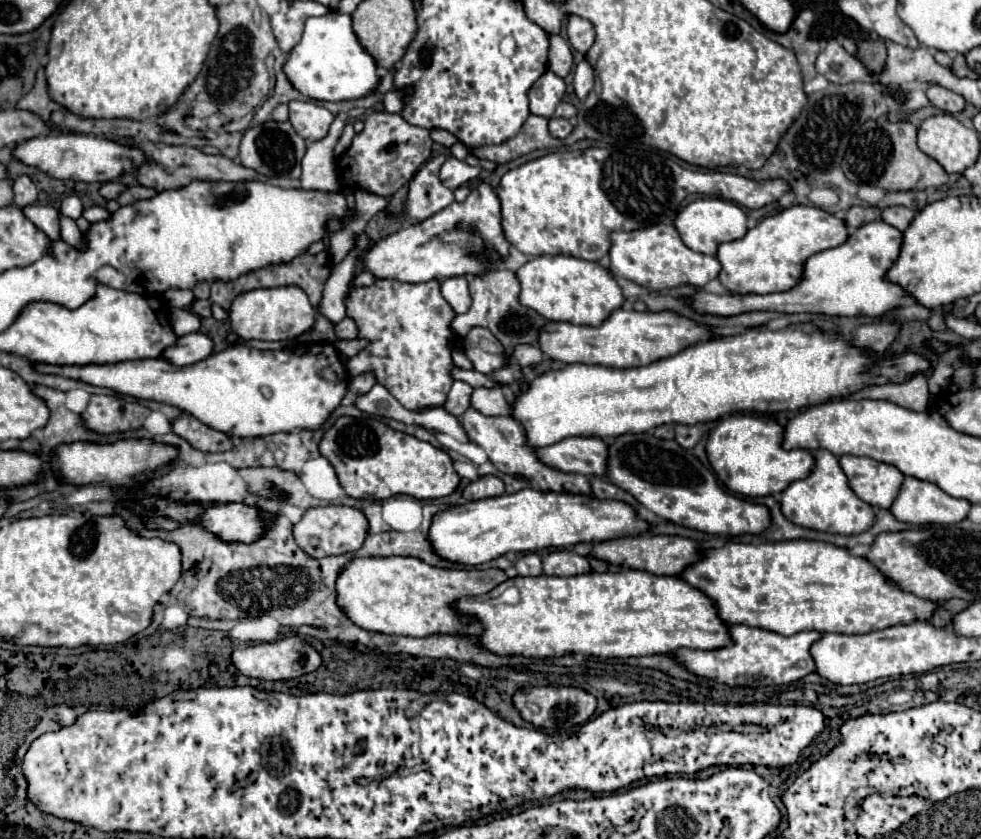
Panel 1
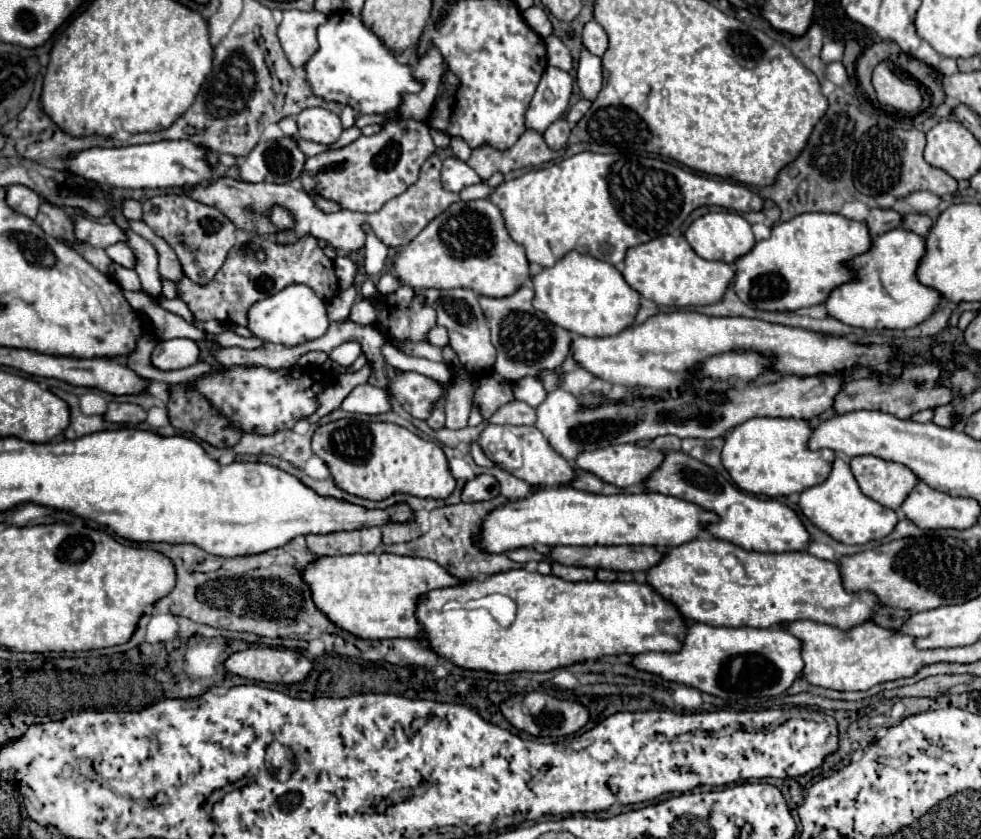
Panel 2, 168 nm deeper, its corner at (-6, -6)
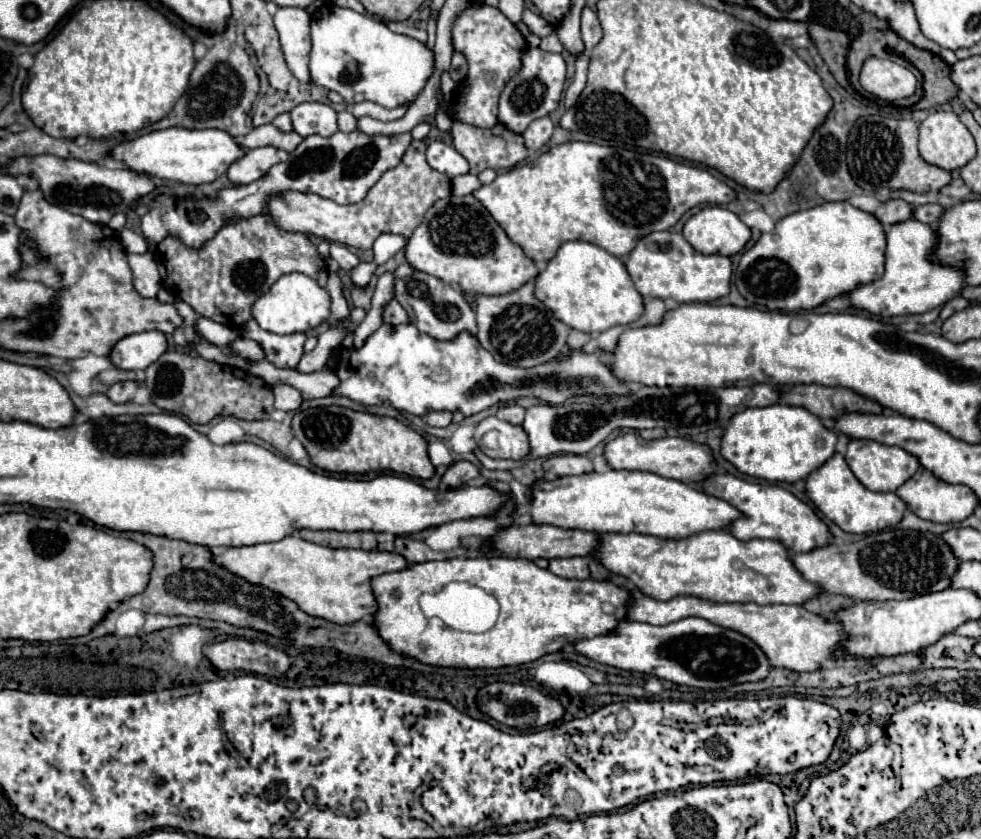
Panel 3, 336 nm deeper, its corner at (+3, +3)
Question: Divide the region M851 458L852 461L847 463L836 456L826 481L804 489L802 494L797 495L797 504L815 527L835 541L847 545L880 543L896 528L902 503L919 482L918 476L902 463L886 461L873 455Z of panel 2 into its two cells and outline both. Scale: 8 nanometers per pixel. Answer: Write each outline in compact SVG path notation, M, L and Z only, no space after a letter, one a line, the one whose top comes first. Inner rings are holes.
M873 455L851 458L850 469L862 493L883 507L900 511L902 503L919 482L912 469Z
M836 456L831 472L821 485L814 485L804 489L797 495L797 504L802 514L807 517L815 527L819 527L832 539L847 545L864 545L869 542L880 543L896 528L901 517L899 511L883 507L864 495L849 463Z

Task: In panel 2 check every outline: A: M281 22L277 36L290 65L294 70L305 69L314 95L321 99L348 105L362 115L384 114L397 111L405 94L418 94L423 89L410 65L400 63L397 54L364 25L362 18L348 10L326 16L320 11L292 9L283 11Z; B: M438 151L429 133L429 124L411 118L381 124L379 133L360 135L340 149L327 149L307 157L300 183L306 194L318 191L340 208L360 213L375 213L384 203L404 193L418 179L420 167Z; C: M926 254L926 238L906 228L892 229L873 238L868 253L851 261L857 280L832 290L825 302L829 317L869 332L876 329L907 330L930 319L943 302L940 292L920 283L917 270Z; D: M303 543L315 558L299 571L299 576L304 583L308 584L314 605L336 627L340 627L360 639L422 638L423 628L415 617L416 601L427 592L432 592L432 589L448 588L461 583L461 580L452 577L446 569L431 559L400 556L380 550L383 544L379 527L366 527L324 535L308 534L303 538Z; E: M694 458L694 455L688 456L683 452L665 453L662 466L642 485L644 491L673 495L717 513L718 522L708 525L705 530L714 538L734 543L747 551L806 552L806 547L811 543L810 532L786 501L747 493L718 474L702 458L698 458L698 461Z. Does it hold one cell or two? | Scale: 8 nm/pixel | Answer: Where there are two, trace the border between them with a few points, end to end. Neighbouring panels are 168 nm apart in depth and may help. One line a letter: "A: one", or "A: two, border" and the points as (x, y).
A: two, border (328, 16), (316, 30), (318, 47), (305, 63), (304, 68)
B: one
C: one
D: two, border (380, 550), (365, 553), (354, 552), (352, 554), (315, 556)
E: one

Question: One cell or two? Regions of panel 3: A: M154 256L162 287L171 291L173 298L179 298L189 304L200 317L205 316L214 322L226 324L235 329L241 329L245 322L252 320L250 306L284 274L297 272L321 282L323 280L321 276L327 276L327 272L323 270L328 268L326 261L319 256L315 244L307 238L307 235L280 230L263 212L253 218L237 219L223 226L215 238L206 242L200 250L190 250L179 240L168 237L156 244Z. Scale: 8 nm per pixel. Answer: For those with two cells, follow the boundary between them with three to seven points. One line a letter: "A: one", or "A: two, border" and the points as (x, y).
A: one

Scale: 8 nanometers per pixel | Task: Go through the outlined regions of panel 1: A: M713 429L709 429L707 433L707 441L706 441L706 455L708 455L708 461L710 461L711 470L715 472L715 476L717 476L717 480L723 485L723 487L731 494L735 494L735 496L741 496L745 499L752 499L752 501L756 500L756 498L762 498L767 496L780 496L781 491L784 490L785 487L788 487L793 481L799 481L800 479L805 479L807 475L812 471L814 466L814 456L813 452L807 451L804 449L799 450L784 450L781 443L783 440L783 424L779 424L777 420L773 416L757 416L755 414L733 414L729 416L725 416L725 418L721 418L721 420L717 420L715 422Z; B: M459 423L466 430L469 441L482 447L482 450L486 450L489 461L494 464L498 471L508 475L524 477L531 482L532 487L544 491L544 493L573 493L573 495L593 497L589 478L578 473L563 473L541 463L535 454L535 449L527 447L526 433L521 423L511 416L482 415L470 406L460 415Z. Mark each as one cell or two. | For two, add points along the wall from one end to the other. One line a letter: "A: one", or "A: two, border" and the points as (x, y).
A: one
B: one

